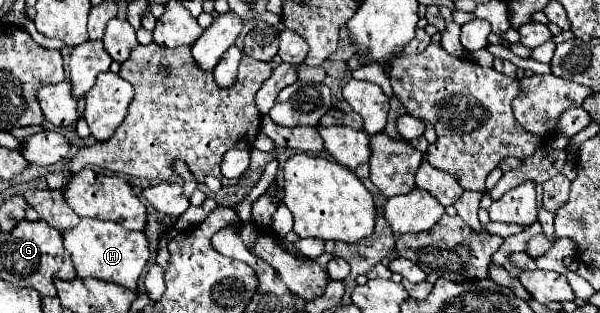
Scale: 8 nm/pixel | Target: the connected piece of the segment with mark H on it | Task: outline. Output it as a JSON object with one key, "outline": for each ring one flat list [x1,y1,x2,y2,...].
{"outline":[[82,219,74,229,64,231,64,245,72,255,78,277,94,277,100,281,118,283,130,291,136,291,138,279,150,259,150,243,146,235,142,231,128,231,114,221]]}

